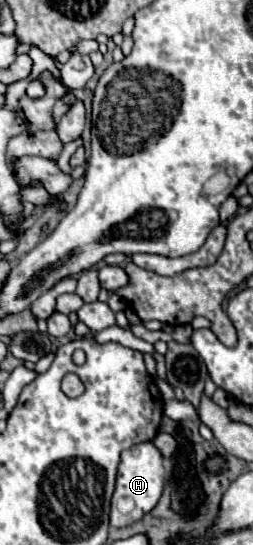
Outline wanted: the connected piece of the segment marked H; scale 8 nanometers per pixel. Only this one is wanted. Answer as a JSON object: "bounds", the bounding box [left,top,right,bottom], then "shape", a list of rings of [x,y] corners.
{"bounds":[109,443,165,527],"shape":[[[139,443],[137,447],[131,447],[129,451],[121,453],[121,463],[117,467],[117,483],[111,499],[111,513],[109,521],[111,527],[127,527],[135,521],[139,521],[145,513],[149,513],[161,493],[163,493],[163,481],[165,481],[165,469],[163,469],[163,457],[159,449],[153,443]]]}

